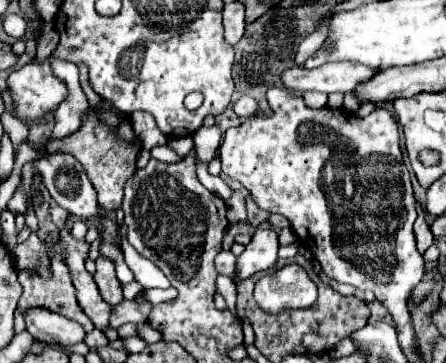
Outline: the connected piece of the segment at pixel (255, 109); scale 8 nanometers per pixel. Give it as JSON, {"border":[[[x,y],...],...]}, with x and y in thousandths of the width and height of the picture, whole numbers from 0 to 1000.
{"border":[[[538,267],[520,295],[534,322],[565,322],[565,317],[583,311],[583,295],[578,295],[574,273],[565,273],[565,267]]]}

